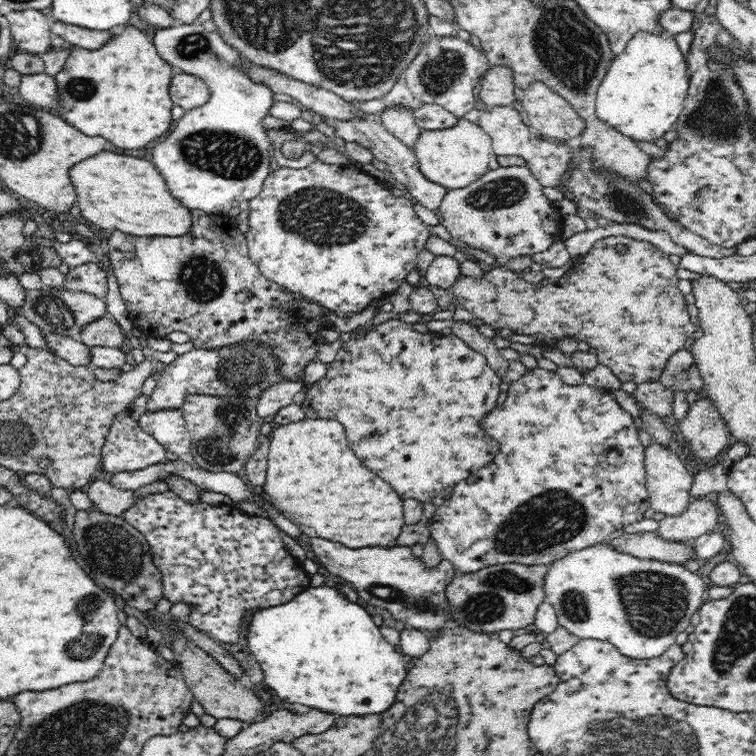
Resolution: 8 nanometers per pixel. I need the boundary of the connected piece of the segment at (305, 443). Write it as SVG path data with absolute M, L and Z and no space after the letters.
M304 420L273 427L269 443L267 476L259 488L267 499L284 512L294 512L320 538L330 538L346 548L390 547L396 543L405 525L403 498L382 477L370 472L348 444L346 430L334 420Z

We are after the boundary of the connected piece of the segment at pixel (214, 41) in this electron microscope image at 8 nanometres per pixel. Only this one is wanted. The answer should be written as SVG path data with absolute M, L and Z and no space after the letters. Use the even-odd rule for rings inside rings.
M200 22L156 29L152 45L164 62L202 78L211 90L204 106L177 120L164 142L154 146L152 160L182 204L226 216L232 208L256 198L274 169L271 142L260 125L268 114L273 92L252 82L241 71L247 60L217 30L210 32ZM186 154L196 158L186 158Z

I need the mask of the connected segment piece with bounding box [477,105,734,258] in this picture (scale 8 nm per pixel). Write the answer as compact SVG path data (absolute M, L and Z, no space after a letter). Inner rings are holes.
M509 106L492 107L489 111L482 112L477 123L490 135L492 139L493 154L498 156L519 156L523 158L526 168L529 168L534 174L534 178L542 187L557 188L563 194L563 198L568 198L574 202L577 208L577 213L585 217L604 218L610 223L615 224L635 224L641 226L650 232L666 232L672 238L672 242L676 246L681 246L688 253L698 254L700 256L707 256L710 258L722 258L733 255L734 248L722 248L712 244L709 240L703 239L698 234L686 228L685 225L676 220L666 208L662 208L660 203L656 203L656 199L650 195L644 188L640 188L637 182L633 182L626 176L619 176L610 169L594 169L592 160L594 160L594 153L592 147L572 148L566 143L554 141L541 137L534 131L530 131L530 127L524 123L522 116L518 111ZM570 172L570 178L565 180L564 176Z

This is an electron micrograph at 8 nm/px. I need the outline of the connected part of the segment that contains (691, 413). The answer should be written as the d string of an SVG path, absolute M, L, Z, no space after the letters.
M698 398L689 406L678 429L690 440L694 454L711 464L728 448L730 429L712 398Z

